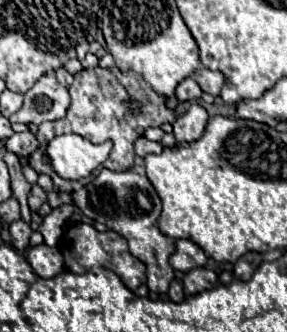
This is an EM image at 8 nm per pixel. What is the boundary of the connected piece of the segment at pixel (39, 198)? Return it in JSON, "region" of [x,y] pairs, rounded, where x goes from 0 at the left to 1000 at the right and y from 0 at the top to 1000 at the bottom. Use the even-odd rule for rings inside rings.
{"region":[[[118,554],[111,572],[105,572],[105,584],[98,584],[98,620],[105,620],[105,633],[111,639],[132,633],[153,608],[160,608],[160,578],[132,554]]]}

